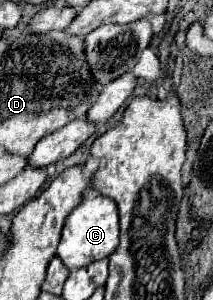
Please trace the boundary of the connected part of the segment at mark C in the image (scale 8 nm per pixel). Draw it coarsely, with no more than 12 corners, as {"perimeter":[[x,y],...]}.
{"perimeter":[[106,196],[66,218],[56,256],[68,270],[108,258],[118,208]]}

